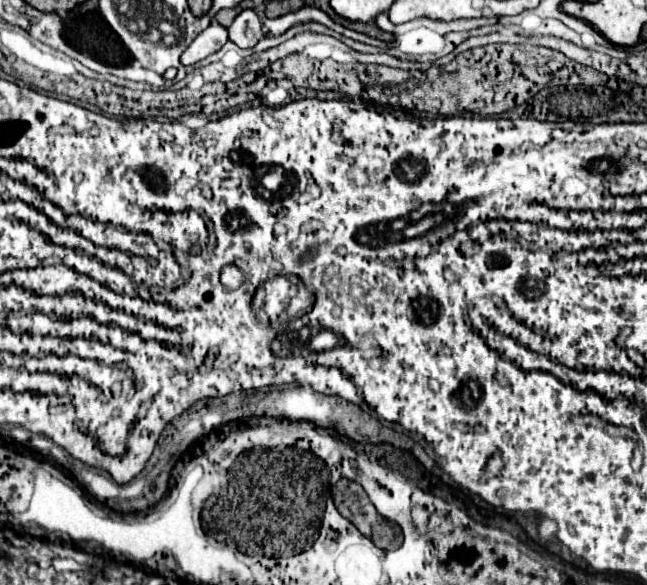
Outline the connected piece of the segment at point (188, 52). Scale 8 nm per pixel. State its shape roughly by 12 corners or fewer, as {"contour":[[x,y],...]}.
{"contour":[[213,19],[181,53],[195,65],[227,43],[227,29]]}

